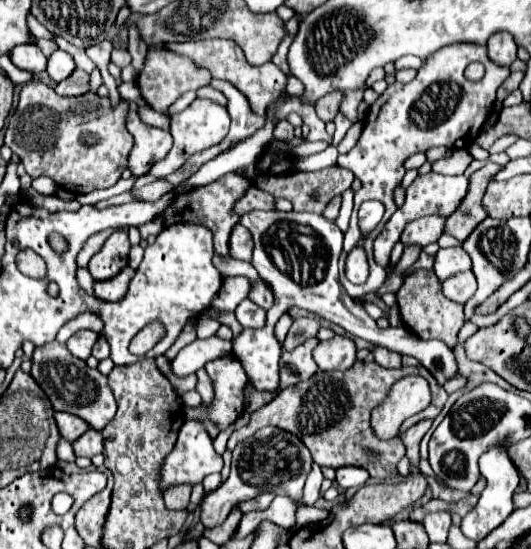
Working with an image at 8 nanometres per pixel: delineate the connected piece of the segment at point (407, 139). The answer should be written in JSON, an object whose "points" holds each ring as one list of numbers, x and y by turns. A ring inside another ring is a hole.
{"points":[[477,44,443,46,441,50,437,50,437,54,429,56,423,62,423,66,417,70,417,76,409,84,395,82,387,86,387,90,369,106,361,138,357,140,351,152,337,158,337,166,351,170,355,178,359,178,363,184,361,190,355,192,355,206,353,206,349,230,345,232,345,246,339,260,341,284,353,300,361,300,365,294,375,292,387,278,387,270,379,266,373,258,369,258,369,248,373,246,373,240,383,230,391,214,397,210,393,202,393,190,403,180,405,174,403,160,415,152,425,152,433,146,445,146,447,150,461,150,467,148,471,142,475,142,495,102,495,92,507,76,509,76,509,66,497,66,495,62,491,62,485,46,477,46],[471,62,485,64,487,72,481,78,481,82,469,82,463,76,467,64],[365,200,379,200,385,206,385,214,381,222,367,236,363,236,363,232,357,226,357,210],[357,246,365,250,369,262,369,278,361,286,351,284,345,276,345,258]]}

